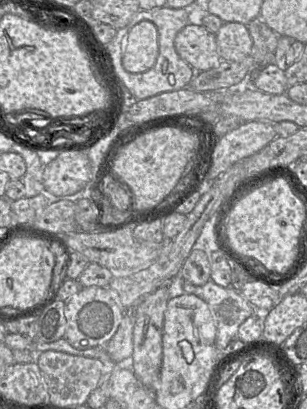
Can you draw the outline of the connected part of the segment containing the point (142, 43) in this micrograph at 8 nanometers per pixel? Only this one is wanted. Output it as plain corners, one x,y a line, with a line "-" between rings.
150,21
135,25
122,41
122,66
132,73
148,71
159,55
158,31

